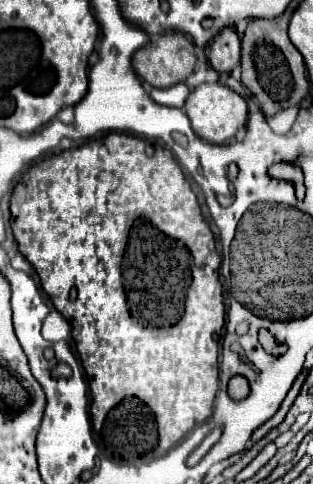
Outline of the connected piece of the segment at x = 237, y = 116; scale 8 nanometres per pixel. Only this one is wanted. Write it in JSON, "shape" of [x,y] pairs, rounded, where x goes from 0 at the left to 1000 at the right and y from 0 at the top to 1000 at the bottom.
{"shape":[[[649,171],[636,176],[591,213],[591,233],[610,250],[617,271],[661,295],[712,300],[751,283],[751,275],[789,254],[789,213],[751,188],[700,171]]]}

